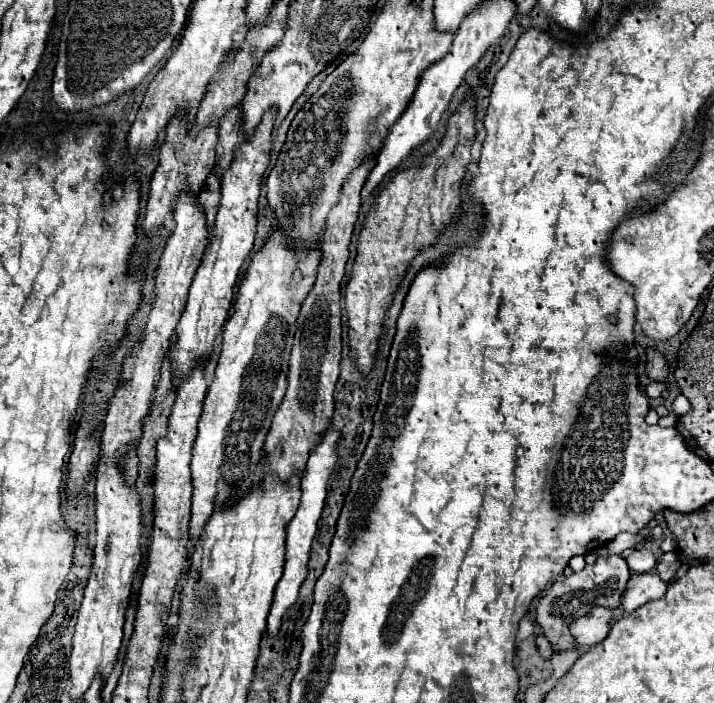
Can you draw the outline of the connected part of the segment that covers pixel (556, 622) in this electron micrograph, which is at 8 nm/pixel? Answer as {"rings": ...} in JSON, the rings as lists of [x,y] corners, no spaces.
{"rings":[[[599,556],[595,564],[587,564],[581,572],[573,572],[569,578],[563,578],[547,588],[547,592],[539,598],[535,606],[535,622],[539,624],[545,638],[551,642],[553,650],[575,650],[575,640],[569,634],[569,624],[595,606],[605,606],[609,610],[617,608],[629,576],[631,574],[623,556]]]}

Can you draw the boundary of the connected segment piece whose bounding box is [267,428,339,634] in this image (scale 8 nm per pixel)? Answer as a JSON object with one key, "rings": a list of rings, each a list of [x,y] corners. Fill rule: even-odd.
{"rings":[[[327,430],[321,438],[321,442],[315,446],[315,450],[311,452],[311,458],[307,460],[307,472],[301,480],[301,504],[297,508],[297,514],[293,516],[289,528],[287,528],[287,554],[285,554],[285,572],[283,572],[283,578],[279,580],[277,588],[275,588],[275,598],[273,598],[273,604],[271,604],[271,612],[269,612],[269,618],[267,618],[267,628],[269,628],[269,634],[277,634],[277,628],[281,626],[281,618],[283,614],[287,612],[287,608],[297,600],[297,594],[299,594],[299,586],[301,582],[305,580],[307,576],[307,560],[309,560],[309,550],[311,550],[311,542],[315,538],[315,532],[317,532],[317,522],[321,518],[321,512],[323,512],[323,504],[325,504],[325,496],[327,496],[327,478],[337,462],[337,454],[335,454],[335,448],[337,448],[337,440],[339,440],[339,434],[335,430]]]}

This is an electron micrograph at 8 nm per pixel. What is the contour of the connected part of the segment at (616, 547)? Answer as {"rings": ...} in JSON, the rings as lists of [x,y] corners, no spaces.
{"rings":[[[617,534],[611,542],[607,542],[607,550],[609,550],[609,554],[621,554],[623,550],[627,550],[627,548],[631,548],[631,546],[637,546],[637,544],[641,544],[643,540],[637,536],[637,534]]]}

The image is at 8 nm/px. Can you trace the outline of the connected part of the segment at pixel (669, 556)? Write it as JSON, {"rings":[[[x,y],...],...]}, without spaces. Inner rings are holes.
{"rings":[[[677,551],[668,552],[661,556],[655,569],[660,578],[668,583],[675,576],[681,564]]]}

